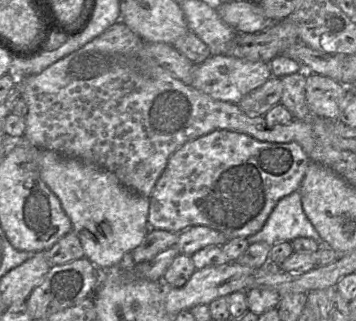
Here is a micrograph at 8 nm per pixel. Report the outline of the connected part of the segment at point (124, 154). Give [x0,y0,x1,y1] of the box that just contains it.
[21,20,315,197]

